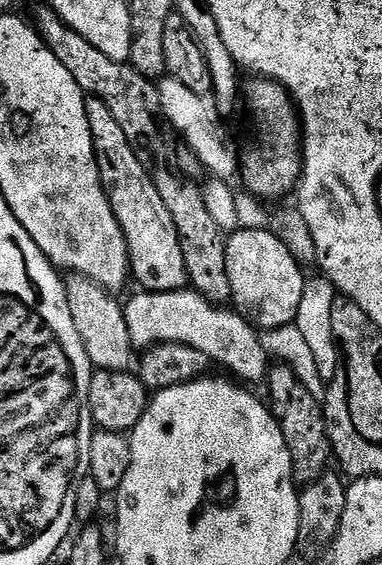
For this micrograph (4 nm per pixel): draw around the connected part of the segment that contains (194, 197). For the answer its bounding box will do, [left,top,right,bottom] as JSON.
[153,169,233,303]

